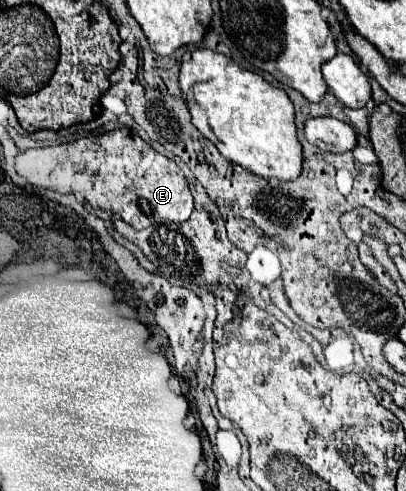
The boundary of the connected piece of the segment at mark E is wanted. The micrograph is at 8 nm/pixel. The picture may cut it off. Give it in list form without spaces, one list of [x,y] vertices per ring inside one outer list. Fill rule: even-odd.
[[[118,128],[94,138],[80,138],[54,148],[26,150],[18,156],[16,172],[36,188],[82,196],[92,208],[120,216],[134,230],[162,222],[184,222],[194,208],[180,166],[158,154],[130,128]]]

